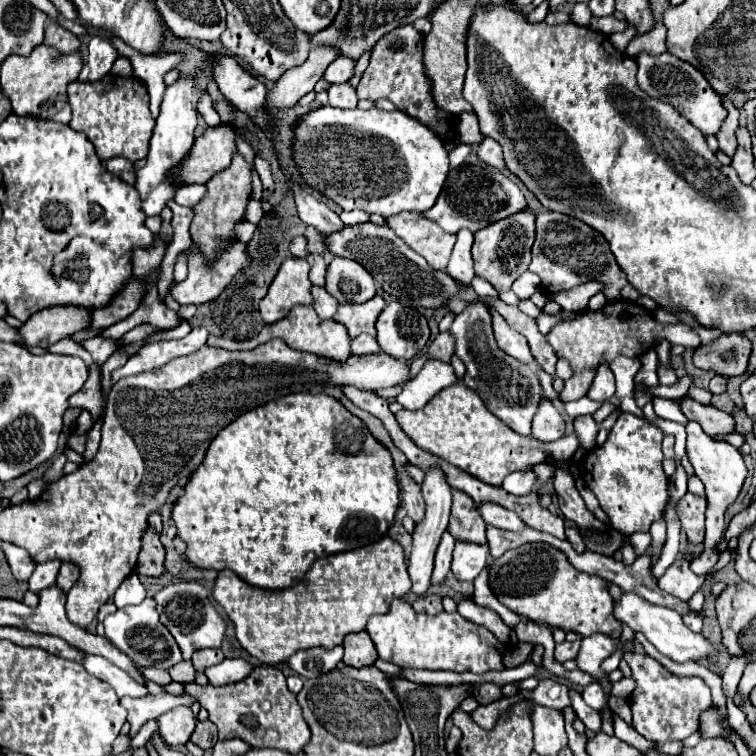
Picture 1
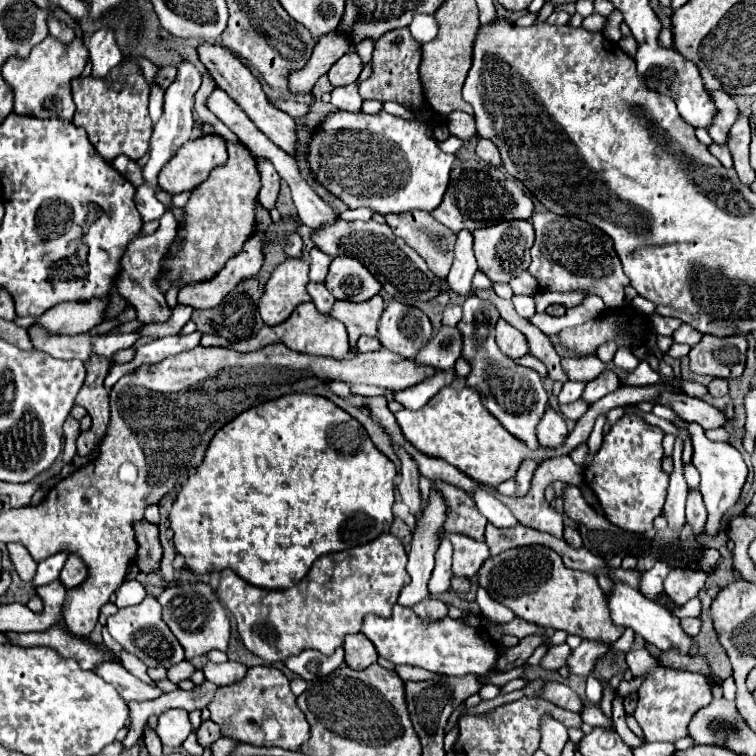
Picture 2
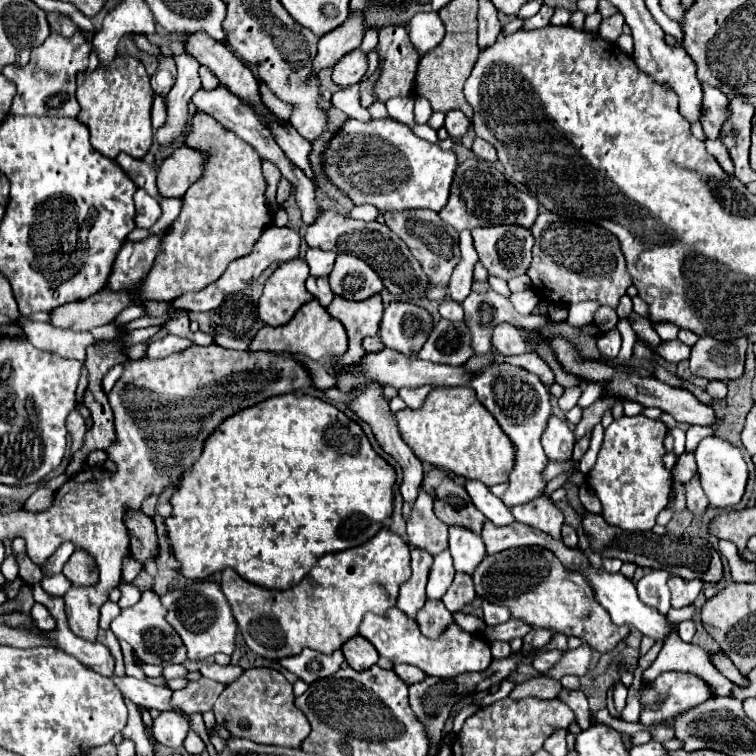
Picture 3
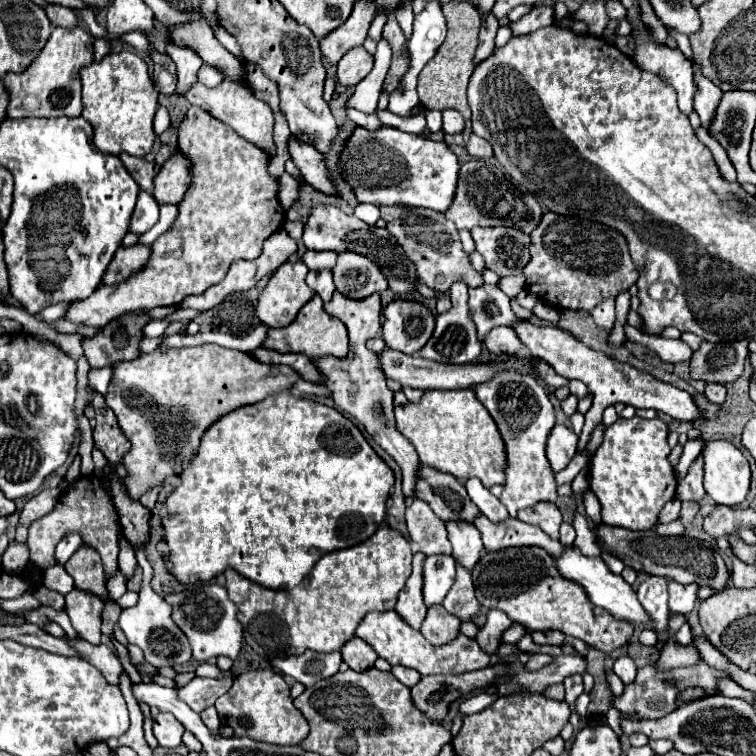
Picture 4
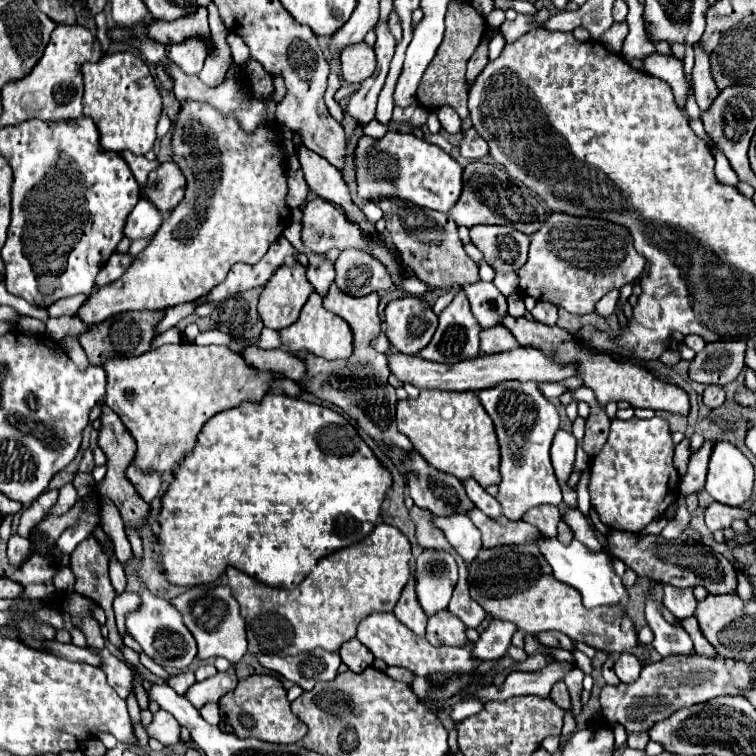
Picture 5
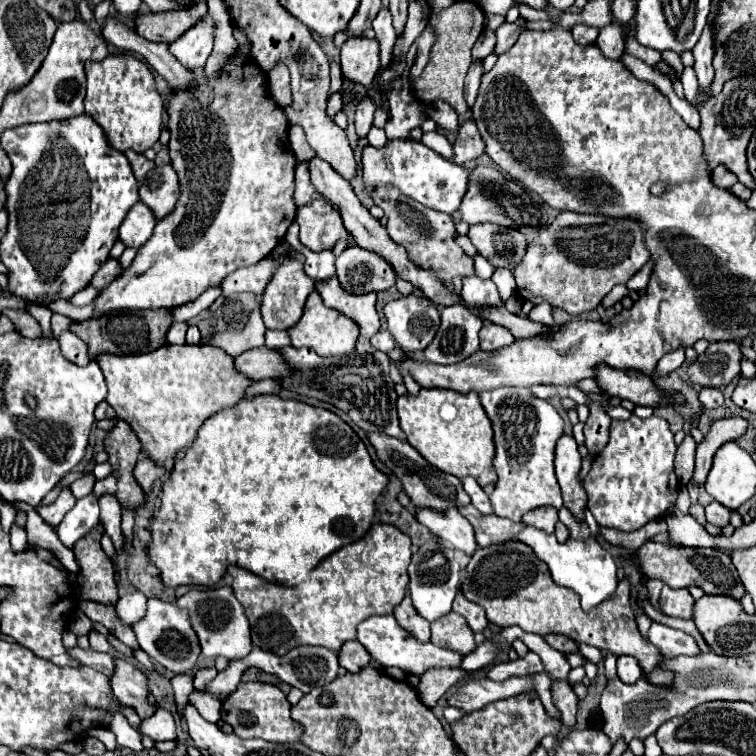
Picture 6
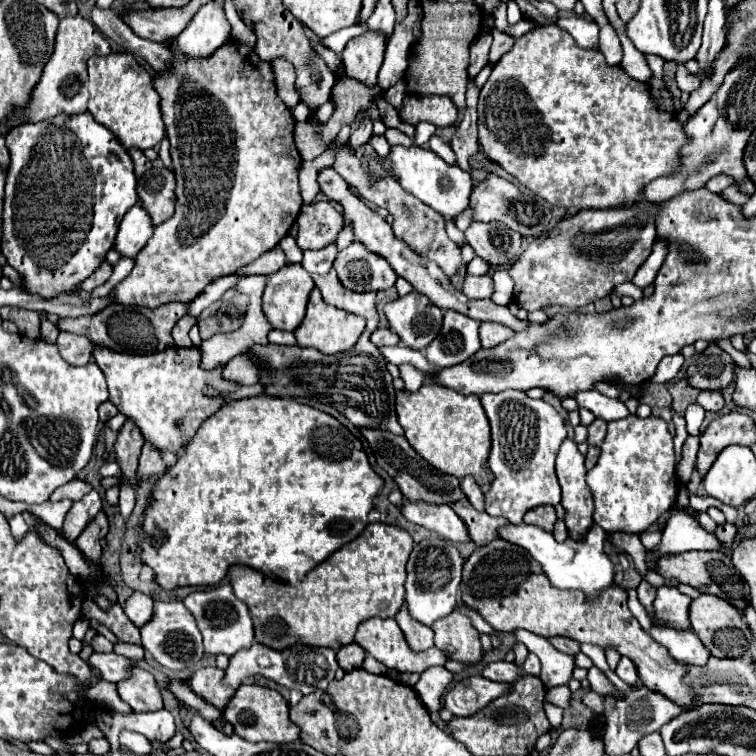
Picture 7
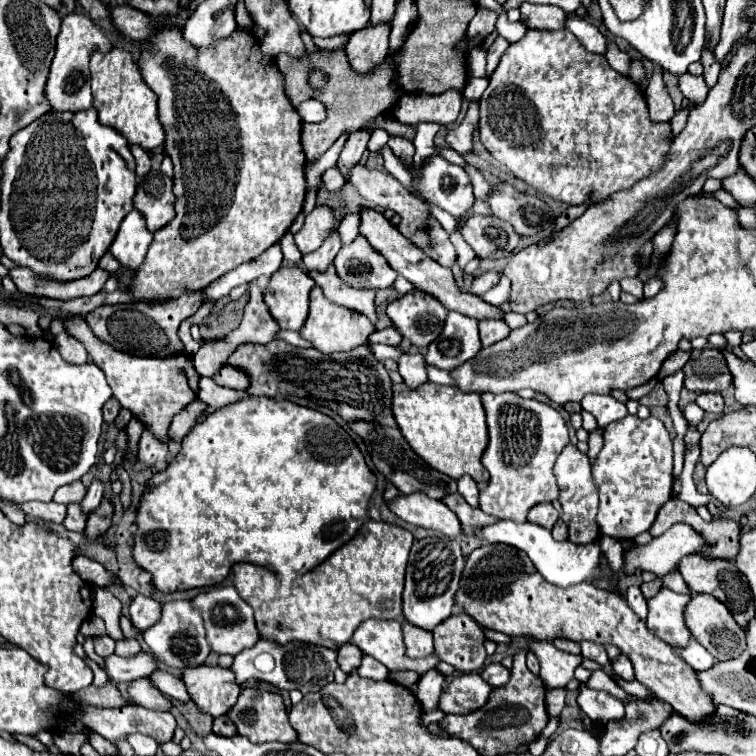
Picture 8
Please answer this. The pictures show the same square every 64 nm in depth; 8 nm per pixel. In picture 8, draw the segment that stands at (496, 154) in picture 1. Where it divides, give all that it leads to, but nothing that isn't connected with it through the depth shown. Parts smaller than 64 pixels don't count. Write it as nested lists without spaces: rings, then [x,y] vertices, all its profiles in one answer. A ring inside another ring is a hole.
[[[470,102],[464,122],[446,134],[448,146],[456,150],[458,154],[470,152],[472,150],[472,130],[476,124],[478,124],[478,102]],[[465,165],[464,170],[466,170],[472,182],[473,193],[475,196],[474,204],[476,204],[478,200],[482,200],[484,204],[487,204],[486,200],[492,191],[492,187],[476,168],[472,167],[471,165]]]

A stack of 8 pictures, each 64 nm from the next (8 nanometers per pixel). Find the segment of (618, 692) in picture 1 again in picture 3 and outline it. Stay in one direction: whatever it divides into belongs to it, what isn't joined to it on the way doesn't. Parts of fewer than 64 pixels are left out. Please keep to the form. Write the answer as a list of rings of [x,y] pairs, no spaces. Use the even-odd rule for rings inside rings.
[[[674,624],[674,632],[668,636],[666,644],[662,646],[652,666],[643,672],[643,680],[654,680],[658,674],[668,670],[680,670],[680,672],[692,672],[706,680],[712,694],[720,696],[734,696],[734,684],[724,678],[710,662],[710,656],[706,650],[702,650],[696,644],[686,644],[678,636],[678,626]]]

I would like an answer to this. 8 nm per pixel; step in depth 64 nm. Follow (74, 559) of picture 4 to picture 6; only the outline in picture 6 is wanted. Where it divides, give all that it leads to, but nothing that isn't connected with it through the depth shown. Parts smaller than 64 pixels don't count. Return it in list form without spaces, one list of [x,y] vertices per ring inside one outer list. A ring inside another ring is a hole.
[[[96,524],[86,536],[74,544],[74,554],[80,564],[80,574],[76,576],[76,590],[82,600],[116,604],[118,590],[114,582],[114,566],[100,546],[104,526]]]

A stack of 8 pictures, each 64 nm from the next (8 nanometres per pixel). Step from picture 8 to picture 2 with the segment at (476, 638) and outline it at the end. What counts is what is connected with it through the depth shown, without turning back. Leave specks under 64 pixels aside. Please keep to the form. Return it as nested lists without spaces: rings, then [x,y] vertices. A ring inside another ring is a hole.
[[[428,596],[420,604],[416,604],[414,612],[416,612],[416,616],[420,616],[424,622],[430,624],[430,622],[436,622],[436,620],[446,618],[448,616],[448,606],[442,600]]]

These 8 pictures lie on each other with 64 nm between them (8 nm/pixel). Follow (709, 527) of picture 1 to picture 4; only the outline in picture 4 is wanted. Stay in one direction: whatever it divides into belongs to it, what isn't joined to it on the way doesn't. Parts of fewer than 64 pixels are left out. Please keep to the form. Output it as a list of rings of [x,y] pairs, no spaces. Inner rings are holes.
[[[728,440],[704,444],[704,488],[716,504],[738,506],[750,490],[750,466]]]

